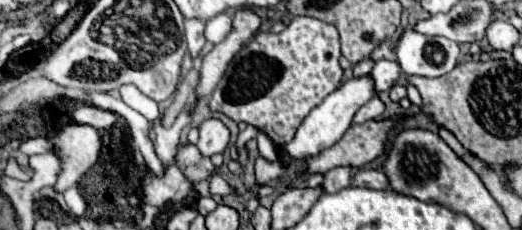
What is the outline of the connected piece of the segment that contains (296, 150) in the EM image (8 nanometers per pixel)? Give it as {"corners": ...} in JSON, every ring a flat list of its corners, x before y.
{"corners":[[370,74,360,76,360,78,350,78,350,80,346,80,344,84,340,84,330,96,326,96,326,100,324,100,320,106,316,106,316,108,308,114,308,118,306,118,306,120,302,122,302,126,298,128,294,140,286,146,288,154,292,156,292,160,312,158,312,156,316,156,320,150,324,150,324,148,332,146,334,142,338,142,338,140,344,136,344,132,350,128,352,118,354,118,354,114,358,112,358,108,360,108,362,104,366,104,370,98,374,98,374,96,378,96,378,94,374,92,374,80,370,80]]}

